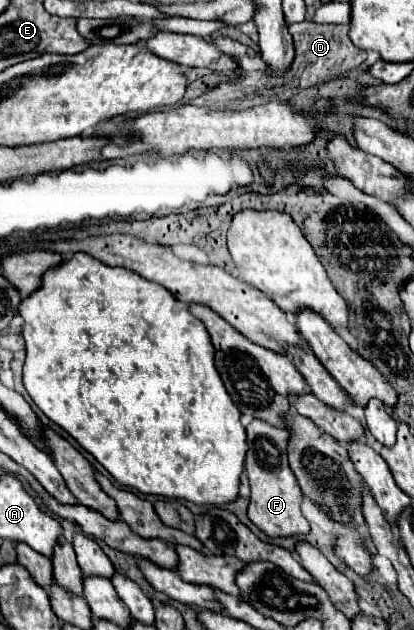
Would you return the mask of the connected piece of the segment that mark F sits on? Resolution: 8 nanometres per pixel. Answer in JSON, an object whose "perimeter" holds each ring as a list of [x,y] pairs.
{"perimeter":[[[254,419],[248,427],[248,455],[246,455],[246,473],[250,479],[250,505],[248,517],[250,521],[268,537],[298,537],[308,535],[310,525],[300,511],[302,491],[288,467],[286,457],[286,429],[272,427],[260,419]]]}

